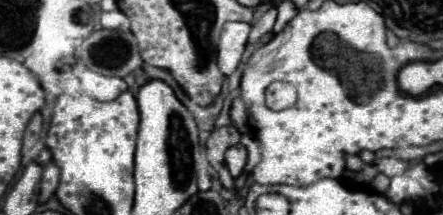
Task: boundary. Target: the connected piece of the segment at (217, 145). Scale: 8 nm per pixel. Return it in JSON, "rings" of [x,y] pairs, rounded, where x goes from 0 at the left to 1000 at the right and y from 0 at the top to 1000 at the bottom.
{"rings":[[[497,591],[497,600],[483,600],[470,665],[465,665],[465,712],[470,712],[470,749],[474,767],[492,795],[497,814],[497,842],[506,860],[506,879],[524,879],[528,870],[528,833],[506,758],[506,712],[515,684],[533,674],[542,656],[542,619],[533,591]]]}

